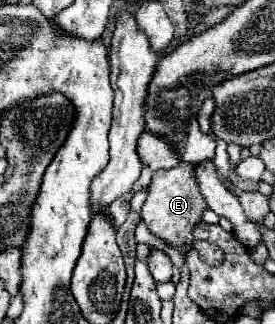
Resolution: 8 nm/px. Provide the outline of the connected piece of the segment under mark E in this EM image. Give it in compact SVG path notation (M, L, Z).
M179 163L177 167L171 169L161 169L153 175L151 185L149 185L149 193L147 199L143 203L141 209L141 219L145 221L147 229L157 235L159 239L163 239L167 245L185 245L185 247L193 247L197 249L199 257L209 263L209 265L217 265L223 259L223 253L219 251L219 247L215 247L209 241L197 241L193 237L193 227L195 223L201 221L203 211L207 209L205 199L201 197L199 185L197 185L197 177L195 177L195 167L193 165L185 165Z

